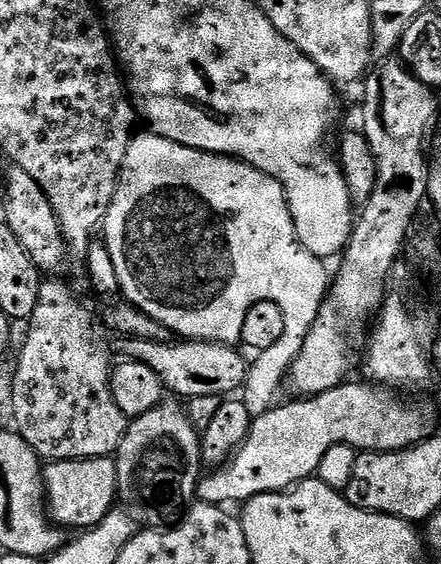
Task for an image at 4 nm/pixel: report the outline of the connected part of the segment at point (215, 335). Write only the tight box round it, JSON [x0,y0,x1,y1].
[104,131,328,420]

